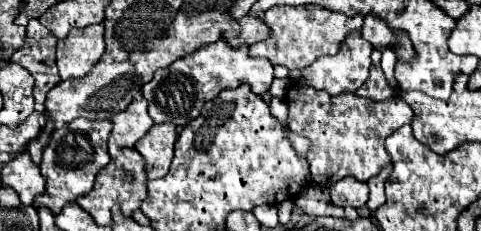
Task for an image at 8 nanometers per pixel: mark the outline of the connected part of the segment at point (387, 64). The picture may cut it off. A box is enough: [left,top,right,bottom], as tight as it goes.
[382,47,398,89]

